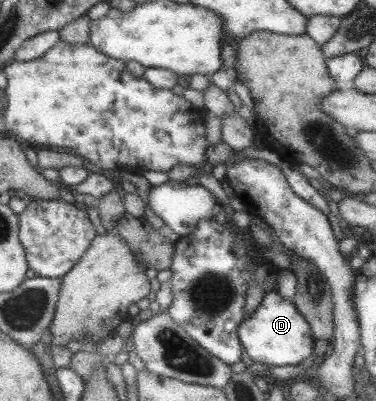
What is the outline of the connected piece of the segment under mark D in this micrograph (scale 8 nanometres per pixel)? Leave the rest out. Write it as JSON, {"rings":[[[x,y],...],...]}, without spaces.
{"rings":[[[275,290],[263,294],[259,305],[250,314],[244,313],[243,319],[237,325],[236,334],[250,359],[267,366],[299,364],[302,359],[309,357],[316,341],[307,321],[293,305],[293,300],[283,299]]]}

